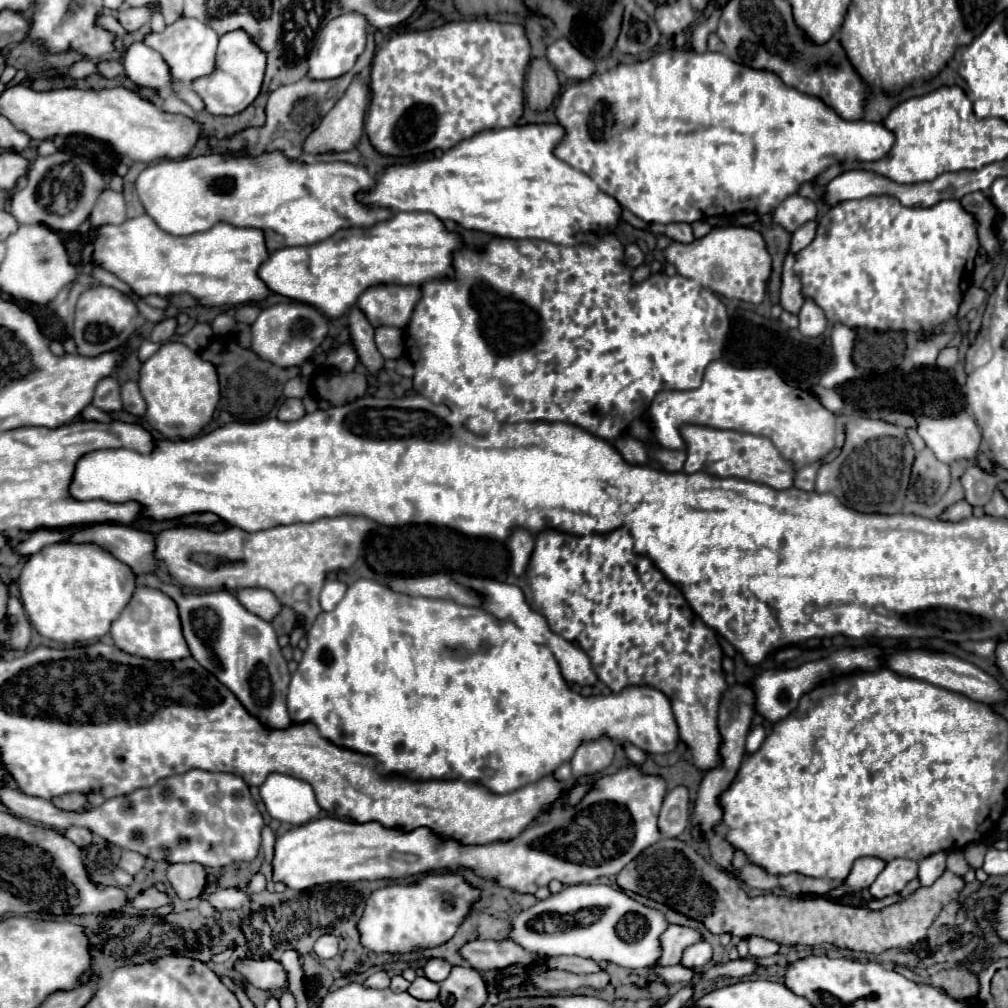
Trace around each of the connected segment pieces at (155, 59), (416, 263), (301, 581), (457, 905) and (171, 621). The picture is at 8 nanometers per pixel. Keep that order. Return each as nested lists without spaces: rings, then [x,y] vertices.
[[[132,43],[124,55],[124,69],[126,75],[140,87],[150,87],[150,89],[172,89],[172,73],[168,73],[166,61],[156,53],[154,49],[148,49],[144,43]]]
[[[396,213],[390,221],[376,223],[370,229],[340,229],[326,241],[308,247],[286,247],[274,251],[266,263],[260,267],[260,279],[270,287],[270,291],[310,303],[318,307],[326,317],[340,317],[350,309],[358,297],[374,285],[424,285],[432,279],[452,277],[452,253],[462,249],[460,233],[448,231],[446,225],[432,213]]]
[[[354,515],[318,519],[312,523],[278,525],[272,529],[264,529],[260,533],[244,533],[242,529],[236,529],[236,527],[230,527],[222,533],[208,531],[202,527],[172,527],[172,529],[164,529],[156,535],[154,563],[158,567],[158,575],[164,581],[170,579],[184,587],[194,587],[194,589],[226,587],[228,591],[236,591],[236,589],[244,589],[244,587],[270,589],[282,605],[288,605],[296,613],[304,615],[306,621],[310,623],[322,611],[320,603],[318,603],[318,595],[324,585],[326,573],[352,567],[354,561],[358,559],[364,539],[372,527],[374,527],[374,523],[370,519],[354,517]]]
[[[430,873],[414,885],[392,885],[374,891],[368,901],[358,931],[362,945],[374,953],[402,955],[418,947],[436,947],[448,941],[462,923],[480,891],[472,889],[458,873]]]
[[[140,585],[136,589],[124,613],[112,623],[110,635],[114,639],[114,645],[118,649],[124,649],[124,653],[152,661],[178,661],[190,655],[190,649],[182,637],[176,603],[166,593],[160,593],[160,589],[152,589],[148,585]]]

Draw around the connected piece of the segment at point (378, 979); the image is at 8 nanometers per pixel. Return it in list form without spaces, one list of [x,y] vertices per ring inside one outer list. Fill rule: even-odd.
[[[374,971],[366,981],[364,987],[374,987],[374,989],[386,989],[390,987],[390,977],[386,971]]]

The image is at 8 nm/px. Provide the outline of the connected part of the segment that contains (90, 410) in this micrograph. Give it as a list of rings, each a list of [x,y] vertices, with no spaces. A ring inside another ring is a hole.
[[[88,405],[86,409],[82,409],[82,413],[80,413],[84,419],[88,419],[88,421],[110,421],[110,417],[102,411],[102,409],[96,409],[94,405]]]

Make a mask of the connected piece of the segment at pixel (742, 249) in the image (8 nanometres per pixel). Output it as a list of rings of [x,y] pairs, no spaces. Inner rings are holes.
[[[712,227],[712,231],[692,243],[670,243],[664,249],[668,263],[676,267],[682,277],[694,279],[706,289],[724,295],[728,299],[740,299],[760,303],[766,295],[766,281],[772,271],[772,261],[766,251],[766,243],[760,231],[752,227]],[[714,269],[722,271],[722,277],[714,277]]]

